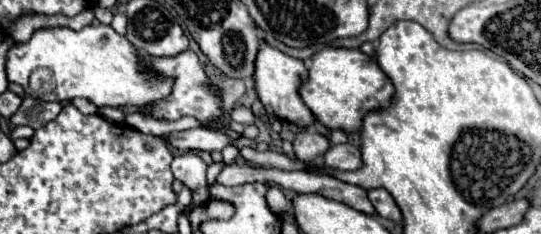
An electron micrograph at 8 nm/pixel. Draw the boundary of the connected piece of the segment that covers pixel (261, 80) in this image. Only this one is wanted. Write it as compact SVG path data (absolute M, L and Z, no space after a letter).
M260 43L256 63L254 63L254 91L268 115L274 115L278 119L290 121L300 127L308 127L314 121L314 115L312 111L308 111L308 107L304 107L304 101L300 99L300 93L298 93L302 79L306 77L308 77L308 69L300 59L290 57L268 43Z

